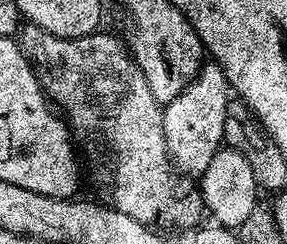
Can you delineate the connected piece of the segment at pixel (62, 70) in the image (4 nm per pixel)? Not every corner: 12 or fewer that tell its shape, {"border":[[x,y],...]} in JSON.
{"border":[[26,22],[22,53],[106,207],[196,228],[162,104],[113,35]]}

